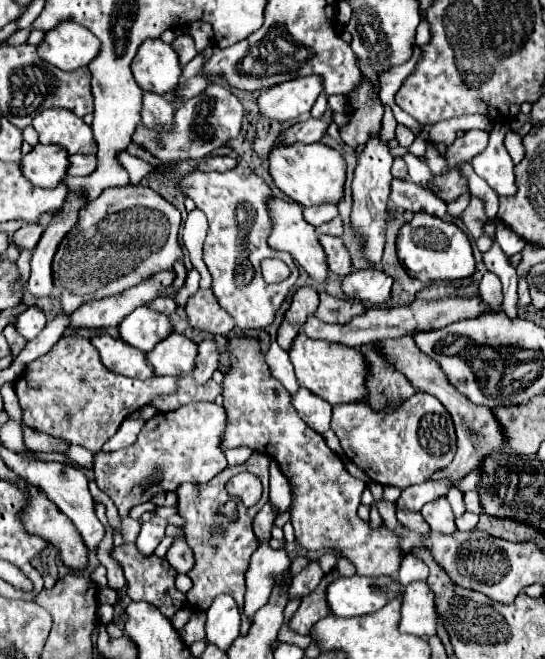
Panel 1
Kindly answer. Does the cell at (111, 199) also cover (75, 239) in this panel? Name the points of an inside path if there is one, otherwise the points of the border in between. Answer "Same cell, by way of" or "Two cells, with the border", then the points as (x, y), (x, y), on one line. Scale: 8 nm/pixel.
Same cell, by way of (101, 208)

